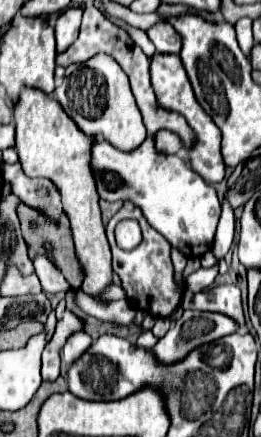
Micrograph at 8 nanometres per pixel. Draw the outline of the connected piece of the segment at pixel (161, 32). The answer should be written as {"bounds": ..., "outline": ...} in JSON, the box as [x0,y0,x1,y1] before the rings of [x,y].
{"bounds":[146,22,180,54],"outline":[[[160,22],[156,26],[150,26],[146,30],[148,38],[152,40],[152,44],[156,46],[156,52],[160,54],[178,54],[180,52],[180,36],[178,32],[172,28],[170,22]]]}

